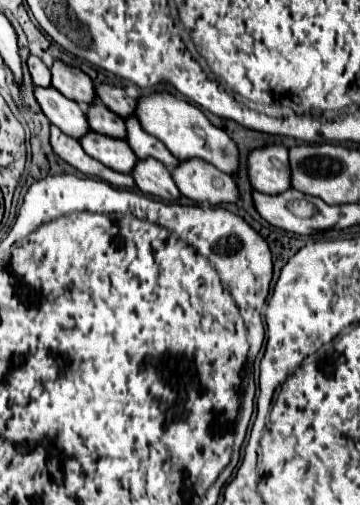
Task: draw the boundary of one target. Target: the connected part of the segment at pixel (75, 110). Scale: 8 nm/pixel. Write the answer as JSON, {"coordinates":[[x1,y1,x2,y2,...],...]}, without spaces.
{"coordinates":[[34,87,34,97,50,123,60,127,60,131,66,135,80,139,82,133,90,129,82,107,76,101,62,97,62,93,58,93,54,87]]}

